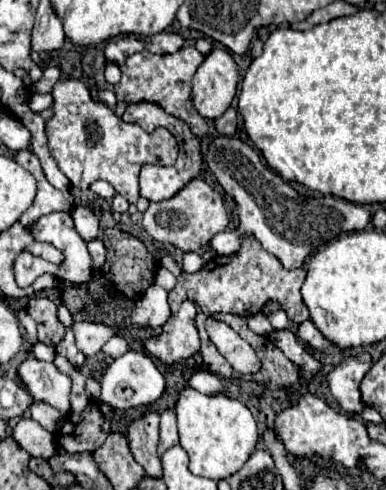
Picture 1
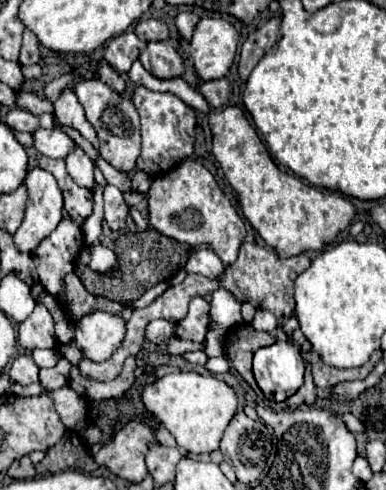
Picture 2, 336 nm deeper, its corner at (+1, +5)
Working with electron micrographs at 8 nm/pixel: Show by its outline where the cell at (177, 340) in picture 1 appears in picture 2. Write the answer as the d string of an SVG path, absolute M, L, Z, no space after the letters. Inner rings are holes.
M193 297L187 317L175 323L175 335L185 341L205 341L209 325L209 301L203 297Z

